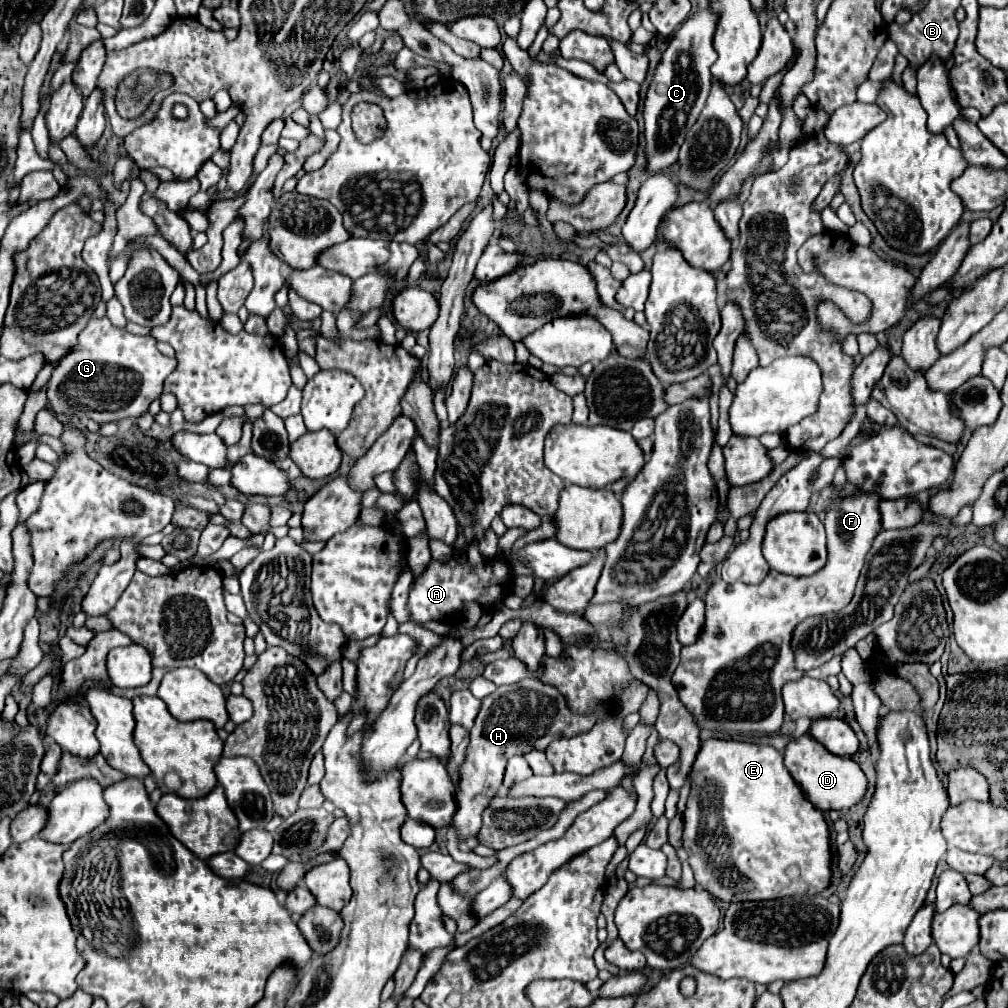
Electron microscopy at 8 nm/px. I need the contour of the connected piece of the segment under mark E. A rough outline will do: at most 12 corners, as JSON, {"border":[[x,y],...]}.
{"border":[[705,740],[683,848],[715,900],[821,894],[825,816],[773,746]]}

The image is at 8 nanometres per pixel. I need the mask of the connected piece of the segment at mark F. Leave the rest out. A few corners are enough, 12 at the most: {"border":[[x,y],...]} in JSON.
{"border":[[833,496],[829,562],[715,580],[673,686],[695,724],[773,734],[797,624],[845,608],[883,530]]}

